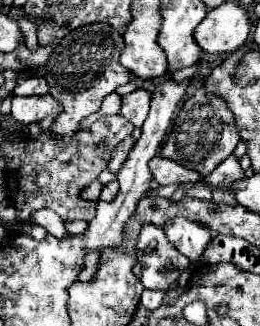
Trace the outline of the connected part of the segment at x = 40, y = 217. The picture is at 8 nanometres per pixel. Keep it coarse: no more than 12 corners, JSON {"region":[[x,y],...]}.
{"region":[[40,209],[32,223],[58,239],[70,237],[66,223],[52,209]]}

